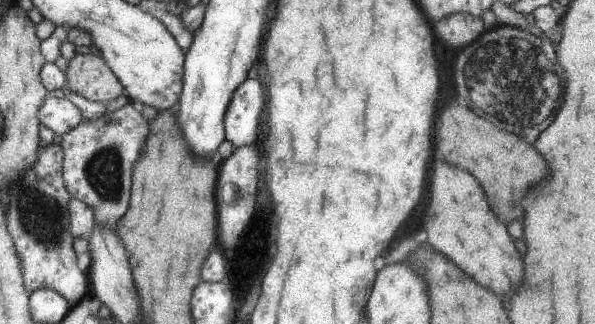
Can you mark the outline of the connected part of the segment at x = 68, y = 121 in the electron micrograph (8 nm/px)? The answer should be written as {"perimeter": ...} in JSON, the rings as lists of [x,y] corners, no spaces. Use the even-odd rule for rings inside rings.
{"perimeter":[[[47,96],[39,108],[37,117],[40,126],[58,135],[63,135],[82,122],[79,110],[65,97]]]}

